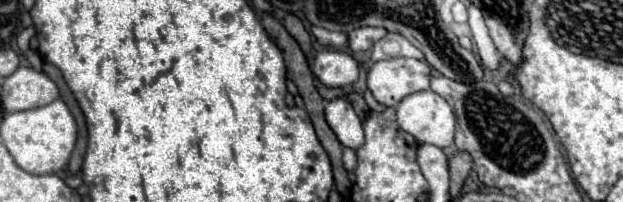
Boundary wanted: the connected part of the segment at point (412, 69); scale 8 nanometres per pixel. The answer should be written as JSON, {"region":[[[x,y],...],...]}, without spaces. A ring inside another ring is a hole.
{"region":[[[415,58],[379,60],[371,66],[367,86],[375,100],[383,106],[397,106],[407,94],[427,90],[431,82],[431,66]]]}

